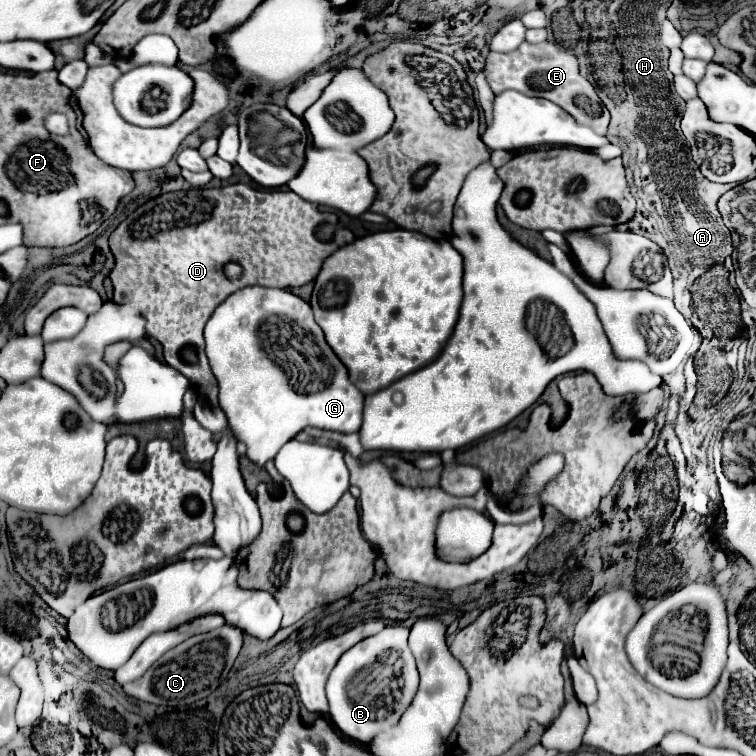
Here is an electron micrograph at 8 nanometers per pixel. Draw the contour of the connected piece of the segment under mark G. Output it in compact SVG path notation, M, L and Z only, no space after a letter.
M246 286L246 288L240 288L236 290L234 294L230 294L212 314L212 318L208 320L206 324L206 330L204 330L204 338L206 338L206 356L210 360L210 368L218 380L218 386L220 386L220 408L224 410L226 418L228 418L228 424L230 428L234 430L234 436L236 440L244 442L248 446L248 452L246 456L258 464L258 466L264 466L268 460L272 460L278 450L288 442L292 440L298 432L302 432L304 428L308 426L314 426L314 428L322 428L322 430L336 430L336 432L358 432L360 430L360 424L362 424L362 408L364 408L364 394L350 382L348 378L348 370L346 366L338 360L338 356L332 352L332 348L326 344L324 340L324 334L320 330L320 326L316 324L314 316L312 316L312 308L308 302L304 302L300 296L288 292L288 290L280 290L280 288L264 288L264 286Z

